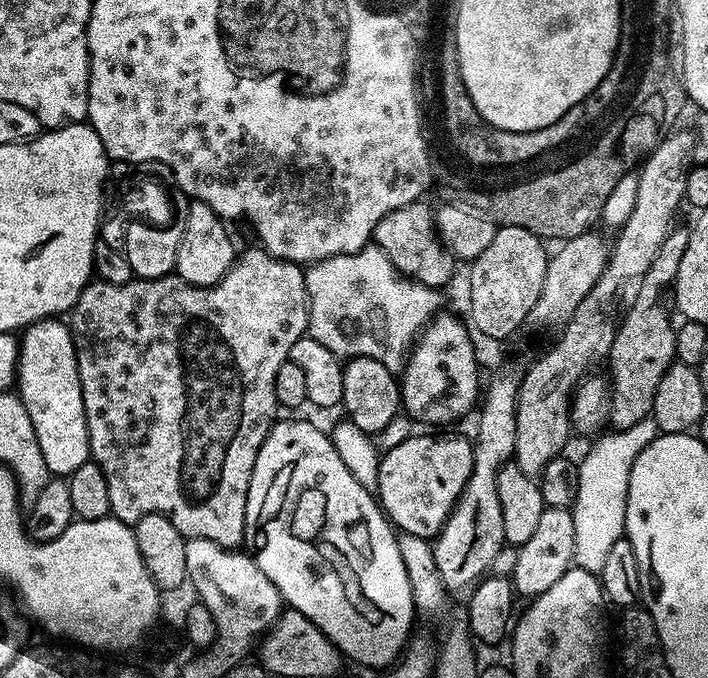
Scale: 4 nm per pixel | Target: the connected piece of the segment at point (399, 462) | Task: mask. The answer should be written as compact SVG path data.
M411 434L404 442L399 442L398 446L381 455L378 482L374 492L380 507L384 509L384 515L400 532L424 536L428 531L431 533L440 529L448 521L452 505L464 493L464 487L470 478L474 444L471 439L468 440L463 440L460 436L444 436L439 440L436 436Z

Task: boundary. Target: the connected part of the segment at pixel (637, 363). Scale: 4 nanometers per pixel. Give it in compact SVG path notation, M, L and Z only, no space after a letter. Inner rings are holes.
M673 227L664 240L664 248L654 258L654 266L646 270L635 296L631 297L622 319L619 321L614 346L606 361L610 377L610 395L607 405L607 423L613 429L629 428L634 422L642 422L652 415L655 391L662 376L676 360L676 328L660 305L660 295L673 287L678 274L678 262L682 262L682 250L686 250L688 228Z

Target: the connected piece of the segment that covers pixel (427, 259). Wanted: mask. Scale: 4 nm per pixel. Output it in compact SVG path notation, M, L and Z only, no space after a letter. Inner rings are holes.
M423 199L410 202L398 210L390 210L378 226L374 226L372 240L375 247L390 258L390 262L408 280L418 282L422 286L430 286L441 290L452 280L458 261L436 232L436 218L433 205L424 204Z

